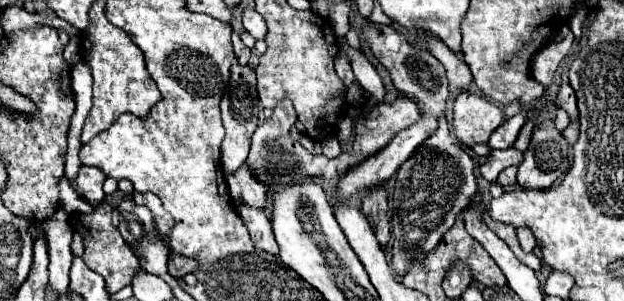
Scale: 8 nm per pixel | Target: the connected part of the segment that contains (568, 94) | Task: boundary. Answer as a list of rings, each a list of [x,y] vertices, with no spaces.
[[[561,84],[559,86],[559,92],[555,96],[555,106],[561,106],[567,110],[569,118],[577,118],[579,112],[577,112],[577,98],[575,98],[575,92],[569,84]]]

